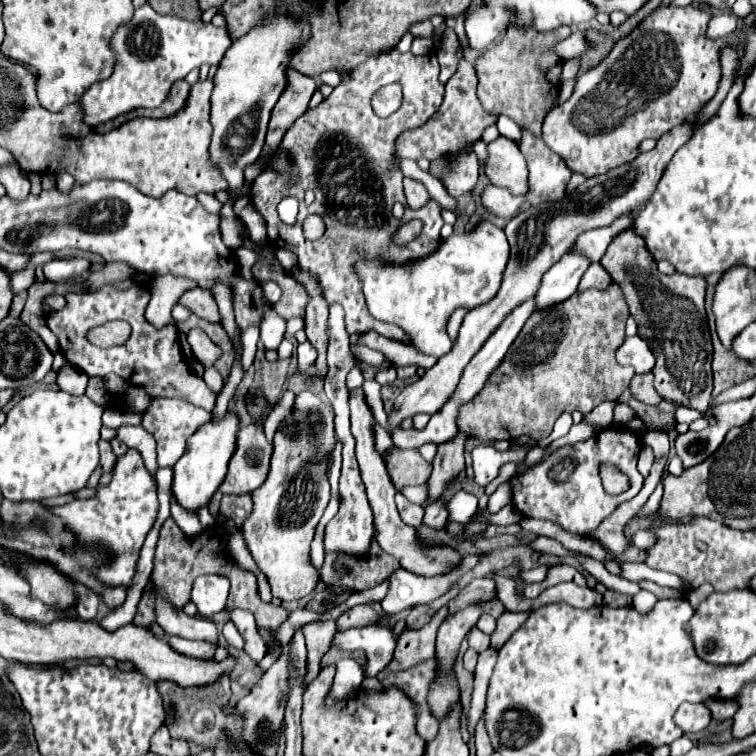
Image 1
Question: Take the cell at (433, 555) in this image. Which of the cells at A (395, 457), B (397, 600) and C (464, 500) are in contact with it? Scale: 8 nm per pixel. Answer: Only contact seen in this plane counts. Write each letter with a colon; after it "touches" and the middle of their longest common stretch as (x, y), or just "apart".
A: touches (388, 475)
B: touches (428, 576)
C: apart

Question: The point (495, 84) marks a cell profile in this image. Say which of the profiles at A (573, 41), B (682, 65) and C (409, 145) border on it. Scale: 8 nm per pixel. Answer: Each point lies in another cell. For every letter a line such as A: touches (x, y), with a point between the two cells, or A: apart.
A: touches (560, 42)
B: touches (544, 118)
C: touches (478, 96)

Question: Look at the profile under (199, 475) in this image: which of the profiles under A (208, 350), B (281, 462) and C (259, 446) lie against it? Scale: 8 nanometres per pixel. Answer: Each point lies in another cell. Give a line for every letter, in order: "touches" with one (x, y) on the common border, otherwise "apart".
A: apart
B: apart
C: touches (229, 459)

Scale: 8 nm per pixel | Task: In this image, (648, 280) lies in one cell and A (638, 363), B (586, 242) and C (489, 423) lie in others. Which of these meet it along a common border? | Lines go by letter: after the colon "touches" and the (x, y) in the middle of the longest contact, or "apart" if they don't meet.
A: touches (650, 350)
B: touches (612, 240)
C: touches (624, 295)

